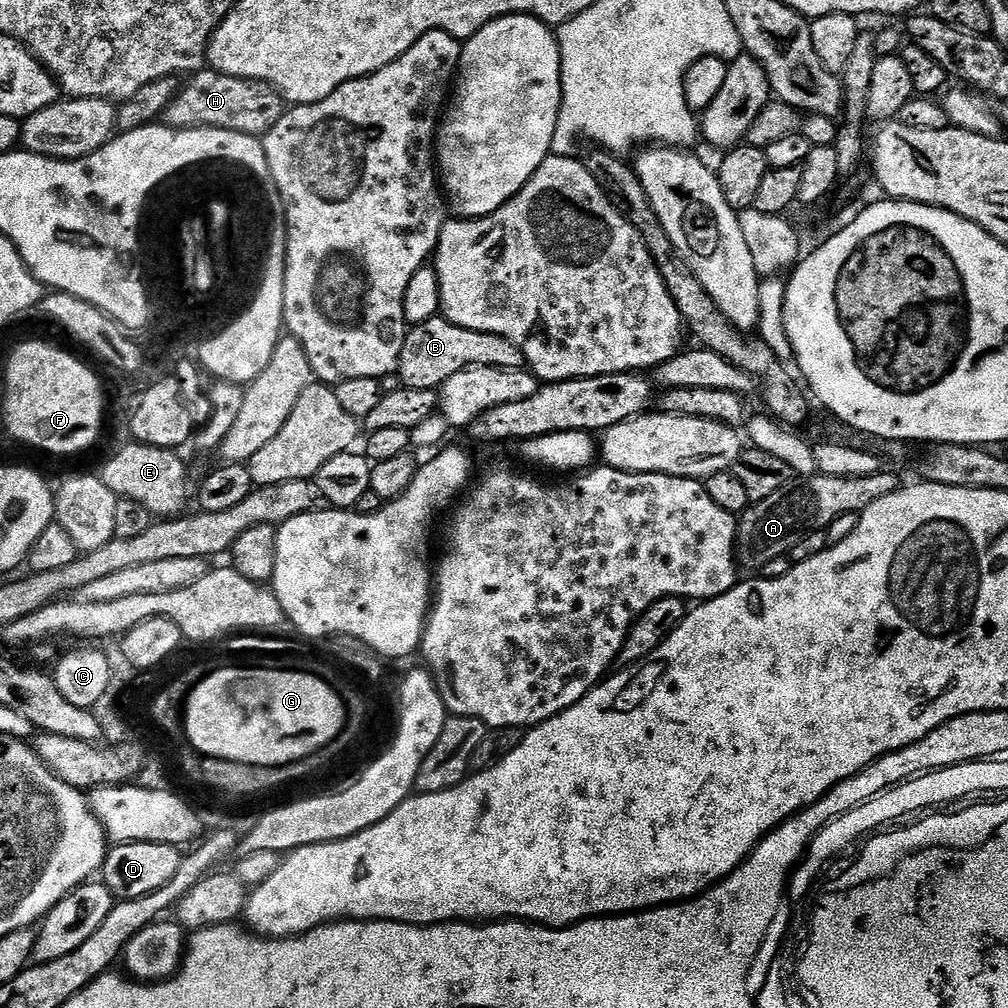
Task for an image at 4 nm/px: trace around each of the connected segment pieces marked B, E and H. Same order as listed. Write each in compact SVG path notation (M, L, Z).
M437 314L432 319L407 329L400 366L399 383L406 388L439 389L454 374L467 368L524 368L524 355L519 344L510 342L505 336L495 336L493 332L475 332L466 330L457 324L451 324L443 315Z
M133 442L113 453L100 470L104 485L118 498L142 502L155 517L171 519L183 515L188 504L188 472L175 449Z
M201 70L183 81L180 91L166 106L162 120L170 128L221 128L263 138L283 118L285 111L284 97L261 80Z

